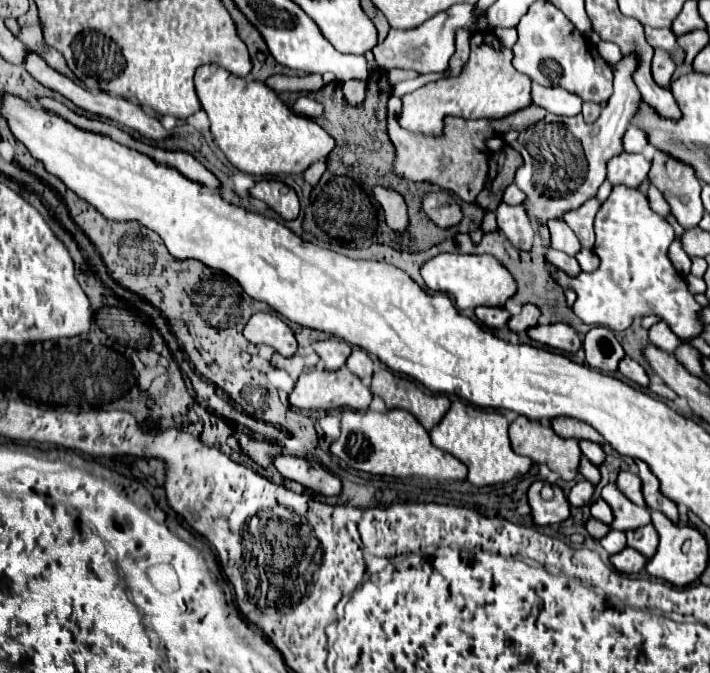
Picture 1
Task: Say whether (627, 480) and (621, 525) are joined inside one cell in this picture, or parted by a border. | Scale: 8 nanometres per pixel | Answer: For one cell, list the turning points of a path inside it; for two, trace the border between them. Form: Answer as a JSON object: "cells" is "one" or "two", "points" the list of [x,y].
{"cells":"two","points":[[615,484],[633,504],[640,507],[645,506]]}

